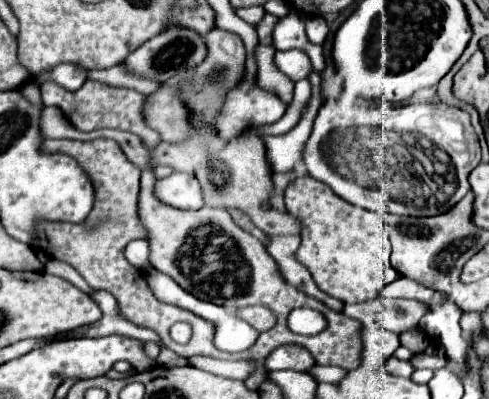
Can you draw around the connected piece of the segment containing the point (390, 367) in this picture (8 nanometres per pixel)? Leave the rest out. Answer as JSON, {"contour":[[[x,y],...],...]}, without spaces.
{"contour":[[[398,358],[386,360],[384,368],[386,368],[388,374],[392,374],[392,376],[404,376],[404,378],[410,378],[410,374],[414,372],[414,368],[410,366],[410,362],[406,362],[406,360],[402,362],[402,360],[398,360]]]}

